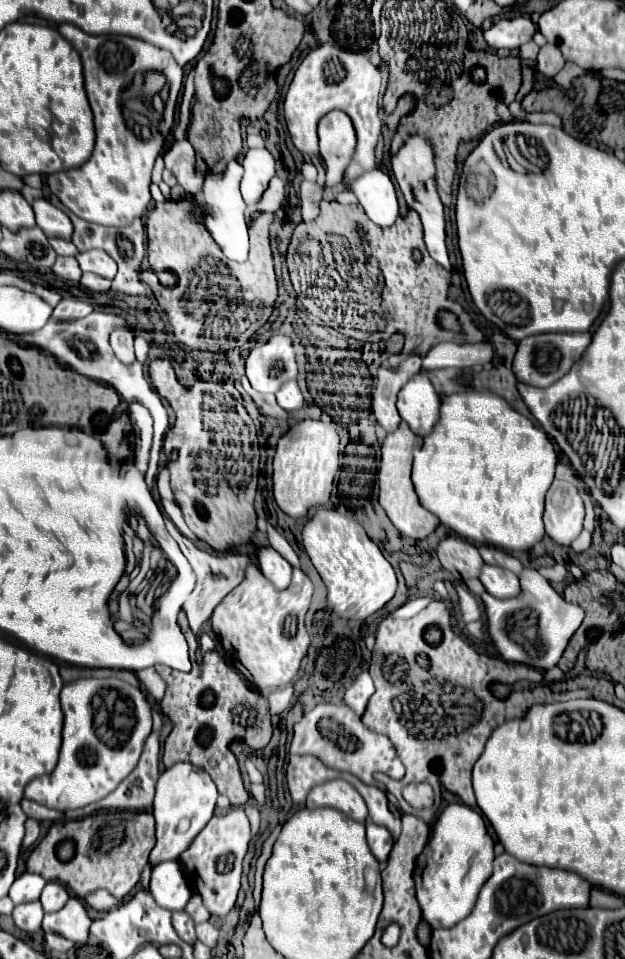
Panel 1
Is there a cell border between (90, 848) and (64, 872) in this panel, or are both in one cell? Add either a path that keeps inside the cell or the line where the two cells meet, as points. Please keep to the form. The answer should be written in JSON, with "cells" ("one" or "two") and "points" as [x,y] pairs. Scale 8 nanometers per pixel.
{"cells":"one","points":[[95,864],[79,875]]}

